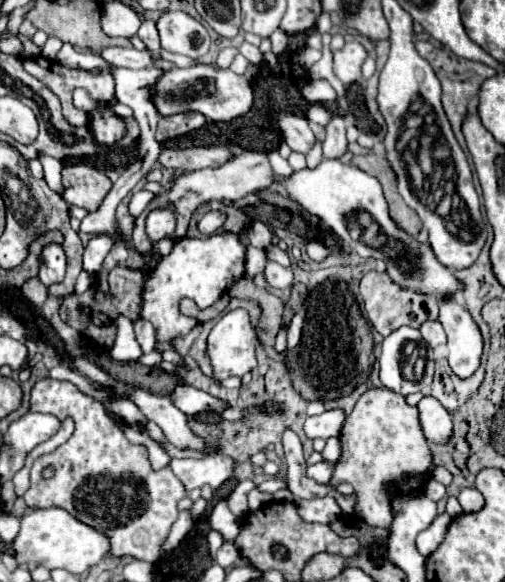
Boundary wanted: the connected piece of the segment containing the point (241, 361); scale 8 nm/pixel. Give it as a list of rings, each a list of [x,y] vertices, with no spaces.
[[[239,308],[239,310],[231,310],[231,312],[223,314],[215,322],[215,326],[211,328],[209,340],[207,340],[209,358],[211,358],[211,366],[213,366],[213,376],[217,380],[225,380],[229,376],[243,376],[243,374],[251,372],[257,366],[255,342],[257,342],[257,334],[253,332],[247,310]]]

